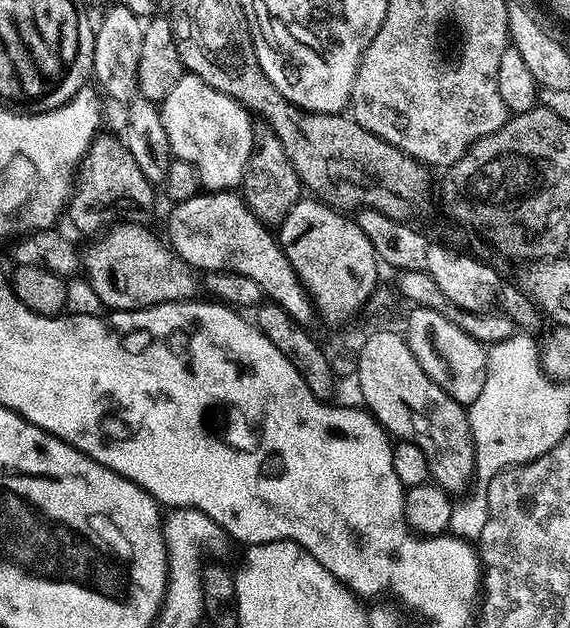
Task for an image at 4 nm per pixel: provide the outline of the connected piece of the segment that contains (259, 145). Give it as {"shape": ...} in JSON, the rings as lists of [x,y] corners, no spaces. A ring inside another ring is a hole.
{"shape":[[[263,121],[254,122],[254,148],[245,167],[245,175],[239,191],[253,216],[270,229],[280,228],[281,222],[302,198],[301,179],[295,173],[287,153],[283,153],[283,141],[275,137],[271,125]]]}

